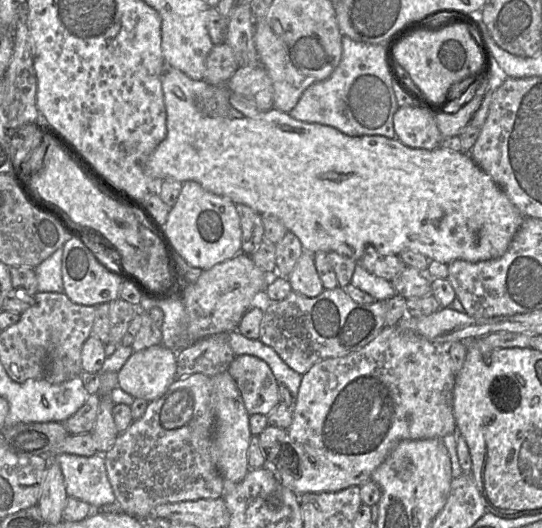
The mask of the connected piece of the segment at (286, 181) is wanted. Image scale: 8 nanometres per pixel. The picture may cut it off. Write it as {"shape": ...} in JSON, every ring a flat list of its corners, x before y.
{"shape":[[172,67,165,69,161,84,166,111,166,136,147,160,148,174,157,180,174,179,181,183,194,181,205,190,225,196,235,204,245,204,259,214,273,215,298,237,304,250,334,251,356,262,368,247,373,247,382,255,399,256,403,250,412,250,429,260,447,265,455,260,479,262,502,256,525,218,495,181,474,162,469,152,455,152,441,147,433,150,410,148,397,138,384,136,350,137,330,126,298,121,276,108,258,111,252,103,233,93,227,85,211,85,204,80,193,80]]}

